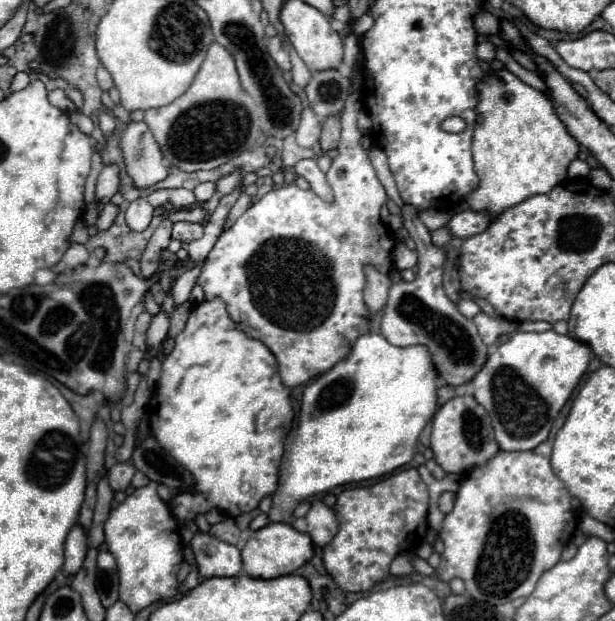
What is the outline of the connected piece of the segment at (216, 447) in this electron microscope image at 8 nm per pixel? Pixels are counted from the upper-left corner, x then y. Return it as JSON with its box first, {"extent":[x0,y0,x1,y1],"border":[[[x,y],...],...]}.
{"extent":[147,297,293,527],"border":[[[219,297],[203,301],[191,311],[185,329],[175,339],[175,349],[163,359],[161,379],[149,401],[147,419],[159,445],[193,475],[193,491],[175,491],[171,499],[171,511],[179,527],[209,509],[221,509],[229,517],[251,513],[263,497],[275,493],[285,437],[293,425],[291,395],[277,373],[275,355],[229,319]]]}

